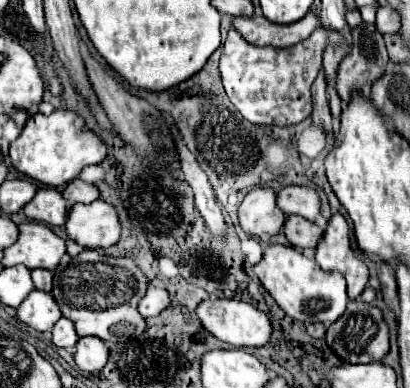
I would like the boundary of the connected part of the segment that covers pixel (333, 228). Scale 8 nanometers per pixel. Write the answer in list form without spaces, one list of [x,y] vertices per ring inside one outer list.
[[[338,213],[330,219],[316,249],[316,261],[324,271],[340,271],[348,281],[348,297],[356,299],[368,283],[368,267],[350,245],[350,227]]]

